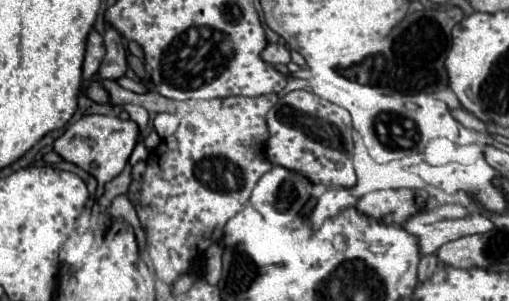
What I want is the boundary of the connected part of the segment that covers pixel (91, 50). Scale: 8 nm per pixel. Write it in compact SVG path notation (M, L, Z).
M92 31L88 35L88 47L86 47L86 59L84 59L84 67L82 67L82 77L84 81L90 81L100 63L104 59L104 43L102 43L102 35L98 31Z

